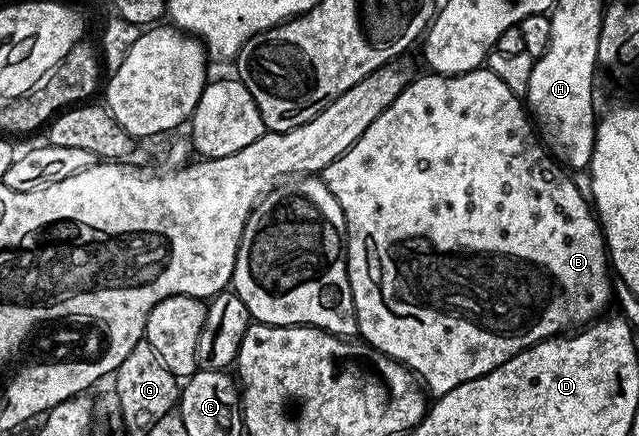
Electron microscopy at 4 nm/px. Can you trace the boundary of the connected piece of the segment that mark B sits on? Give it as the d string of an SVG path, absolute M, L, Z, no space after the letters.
M485 66L459 75L425 74L420 76L419 79L418 76L411 78L410 84L402 90L400 97L396 97L396 101L392 101L392 105L388 105L388 109L384 109L384 113L380 113L380 117L376 117L376 121L372 121L372 125L368 125L368 129L364 129L364 133L343 155L336 157L336 161L332 161L332 165L328 165L325 171L321 172L320 178L328 185L332 197L336 197L336 201L340 201L340 209L344 213L344 221L346 222L346 268L348 269L348 281L352 285L354 312L358 318L358 335L369 343L371 347L375 347L380 353L387 355L389 359L395 359L397 363L403 363L407 369L418 376L419 380L424 384L425 390L431 396L437 397L448 393L448 389L456 389L456 385L464 385L464 381L472 381L476 377L488 374L492 369L504 365L504 361L508 361L516 353L520 353L540 341L555 338L569 332L571 329L581 328L583 325L599 318L607 310L605 307L609 303L611 306L612 303L612 271L608 266L606 241L602 237L598 217L594 214L583 188L581 191L566 176L569 174L555 162L550 152L542 146L542 141L536 134L536 128L527 108L524 106L523 100L514 95L512 89L508 89L508 85L504 85L504 81L500 81L500 77L496 77L496 73L492 73Z

